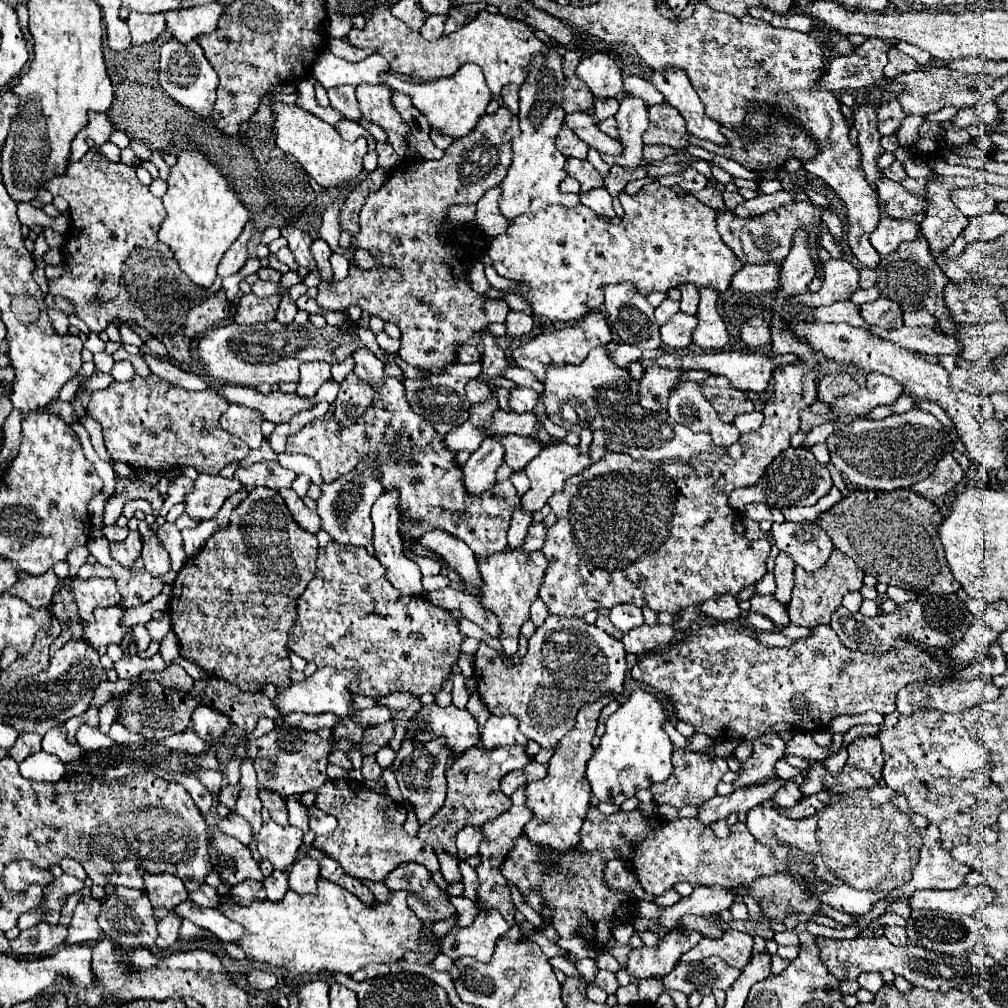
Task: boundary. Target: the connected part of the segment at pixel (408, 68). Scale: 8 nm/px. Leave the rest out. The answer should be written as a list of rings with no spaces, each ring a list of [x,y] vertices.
[[[376,8],[366,20],[366,26],[362,30],[352,28],[346,40],[356,48],[372,48],[376,54],[382,54],[388,60],[392,72],[410,76],[414,80],[436,80],[452,76],[460,64],[474,62],[484,70],[486,84],[494,98],[500,96],[500,90],[506,84],[524,84],[526,66],[532,54],[546,52],[546,44],[540,42],[526,24],[502,14],[490,14],[488,10],[482,10],[470,24],[462,26],[460,30],[428,42],[420,36],[420,32],[394,18],[390,8]]]

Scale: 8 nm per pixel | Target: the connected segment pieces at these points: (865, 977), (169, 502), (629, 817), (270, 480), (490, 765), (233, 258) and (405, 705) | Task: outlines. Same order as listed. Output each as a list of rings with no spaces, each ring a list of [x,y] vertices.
[[[868,972],[868,974],[862,974],[858,976],[858,984],[870,992],[878,992],[882,986],[884,986],[884,980],[880,976],[880,972]]]
[[[178,476],[178,478],[170,484],[170,488],[168,488],[168,498],[166,498],[166,502],[164,502],[160,514],[166,516],[168,510],[170,510],[174,504],[184,502],[184,496],[186,496],[192,488],[194,488],[194,480],[186,478],[186,476]]]
[[[590,806],[582,828],[582,840],[576,848],[560,854],[520,836],[502,864],[502,876],[522,892],[524,902],[538,914],[542,914],[546,906],[552,910],[552,926],[560,938],[574,938],[580,934],[580,938],[604,946],[612,938],[612,928],[628,920],[638,900],[634,894],[606,884],[604,872],[608,860],[622,860],[644,892],[654,894],[678,882],[722,888],[752,886],[760,876],[780,874],[794,864],[814,864],[810,852],[802,852],[794,846],[790,846],[790,856],[786,860],[778,860],[772,848],[760,844],[742,822],[736,822],[730,830],[730,836],[722,840],[698,818],[666,822],[662,818],[646,818],[638,808],[604,816],[598,806]]]
[[[256,462],[248,468],[240,468],[236,472],[238,480],[244,482],[246,488],[254,488],[254,486],[268,486],[274,490],[282,490],[282,488],[290,488],[296,474],[292,470],[282,468],[278,462]]]
[[[472,746],[450,764],[446,772],[448,792],[446,792],[444,806],[436,812],[436,816],[432,816],[418,830],[418,838],[428,842],[434,848],[440,862],[440,872],[448,882],[454,884],[462,878],[458,870],[458,856],[456,856],[456,844],[454,844],[458,830],[464,828],[466,824],[484,824],[486,820],[494,820],[494,816],[500,816],[502,812],[506,812],[506,808],[510,808],[512,802],[508,796],[502,794],[500,778],[516,768],[524,768],[532,760],[534,758],[528,756],[526,746],[492,748],[492,750],[482,746]]]
[[[248,220],[246,226],[244,226],[244,230],[242,230],[242,234],[238,236],[238,240],[224,254],[224,258],[218,264],[218,276],[220,278],[230,276],[230,274],[236,274],[244,266],[244,262],[248,258],[248,240],[254,234],[254,228],[256,228],[254,220]]]
[[[392,692],[384,698],[380,698],[380,704],[388,706],[394,710],[394,724],[396,724],[396,734],[394,738],[388,742],[388,746],[398,752],[402,746],[402,740],[406,738],[406,724],[412,720],[412,716],[416,712],[422,710],[422,702],[418,696],[410,694],[410,692]]]

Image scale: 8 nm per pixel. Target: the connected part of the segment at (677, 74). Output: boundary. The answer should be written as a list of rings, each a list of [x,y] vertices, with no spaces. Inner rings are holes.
[[[670,70],[668,74],[652,74],[650,82],[654,84],[654,88],[658,92],[664,94],[666,102],[670,106],[674,106],[680,116],[686,120],[686,128],[690,134],[694,134],[696,138],[714,142],[716,146],[728,146],[728,138],[720,132],[720,124],[710,120],[704,112],[704,104],[698,98],[696,90],[692,88],[688,76],[682,70]]]

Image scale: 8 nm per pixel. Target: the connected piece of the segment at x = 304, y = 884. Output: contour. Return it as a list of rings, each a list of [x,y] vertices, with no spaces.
[[[306,856],[298,858],[290,870],[288,870],[288,884],[290,890],[296,892],[298,896],[314,894],[316,892],[316,882],[320,878],[320,868],[316,860],[310,860]]]

